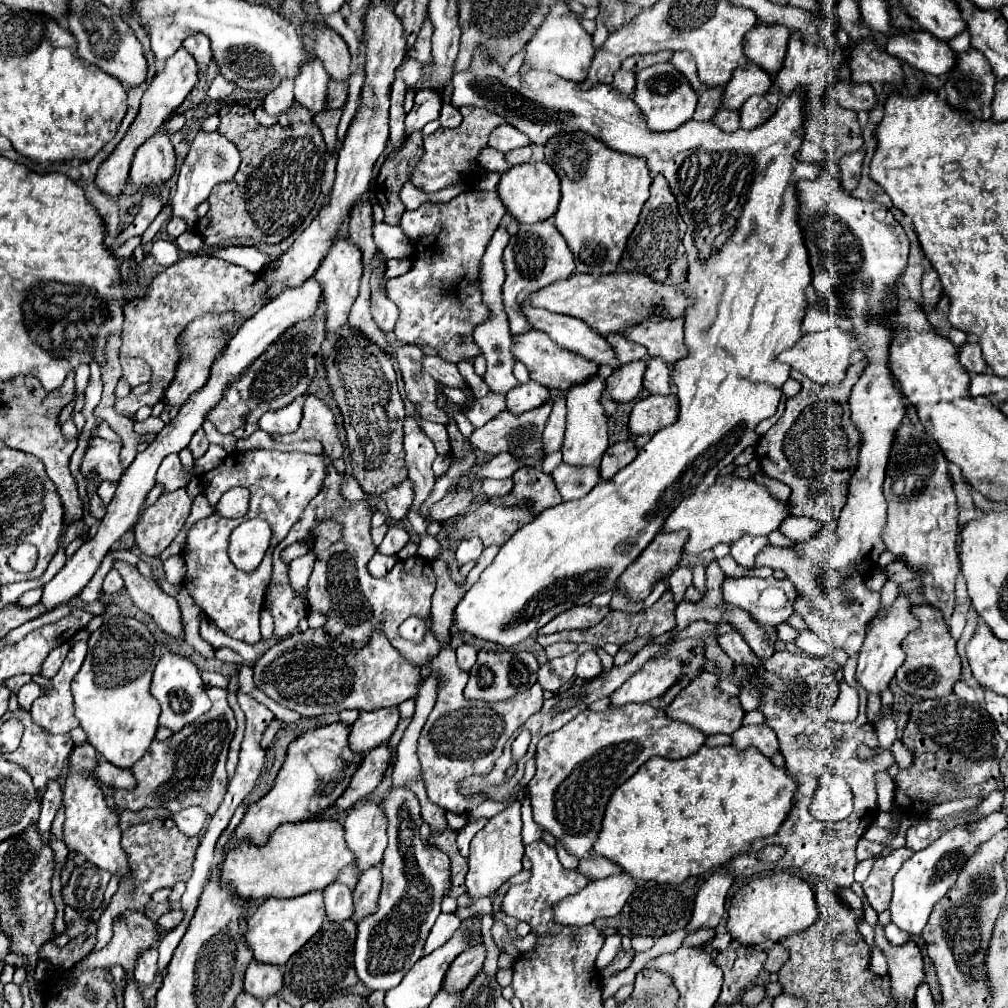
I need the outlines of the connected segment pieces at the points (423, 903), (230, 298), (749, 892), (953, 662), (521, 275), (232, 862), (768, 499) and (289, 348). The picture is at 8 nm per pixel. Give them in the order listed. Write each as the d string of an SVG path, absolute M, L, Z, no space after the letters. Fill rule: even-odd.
M391 788L381 802L389 818L389 844L383 854L383 890L377 910L357 924L355 970L371 990L391 990L423 956L425 938L441 912L441 898L451 876L449 856L421 840L421 812L417 796L403 788Z
M187 256L177 264L159 272L149 284L145 298L133 298L125 304L125 326L121 332L120 353L123 356L143 358L151 366L149 392L143 396L129 394L115 400L115 412L129 416L143 406L154 407L164 398L164 391L175 376L177 338L183 328L205 312L235 310L241 316L253 316L265 302L265 274L251 274L243 266L231 264L213 256ZM143 344L143 346L135 346Z
M777 872L765 878L757 878L737 890L729 904L727 930L737 942L745 946L755 946L765 940L779 942L791 934L803 932L807 926L815 922L815 918L817 908L811 886L797 874Z
M923 604L923 606L913 608L913 616L919 620L919 628L909 632L905 642L901 642L901 648L905 650L907 658L901 666L901 670L897 670L897 674L895 674L897 684L901 690L911 690L907 694L919 696L923 700L947 696L947 694L951 694L953 684L959 680L959 674L961 674L961 662L959 662L959 654L955 650L955 640L949 636L941 610L937 610L929 604Z
M553 218L535 222L535 224L523 224L517 234L509 238L509 244L503 252L503 264L507 272L507 280L503 284L503 306L509 316L509 328L513 336L529 332L533 326L529 326L529 320L525 314L521 314L521 302L535 290L549 286L555 280L569 278L575 270L573 252L569 250L565 238L555 228Z
M305 820L299 824L281 824L273 836L261 848L243 842L237 850L231 850L221 866L221 882L233 884L241 898L291 898L303 896L311 890L325 890L337 880L341 868L355 862L355 854L347 848L345 828L339 820Z
M725 476L717 478L717 482L709 490L685 498L677 506L677 510L669 514L661 532L687 530L689 538L683 546L683 554L701 554L703 550L709 550L719 542L729 544L745 534L767 536L769 532L777 530L787 516L789 516L789 504L783 504L773 496L769 496L769 492L763 486L755 484L753 480Z
M319 304L313 318L297 322L281 334L279 342L273 342L239 378L227 388L227 396L207 414L221 434L233 434L243 424L255 424L269 410L279 410L291 404L297 396L305 394L315 376L315 366L323 358L321 342L325 340L325 306Z

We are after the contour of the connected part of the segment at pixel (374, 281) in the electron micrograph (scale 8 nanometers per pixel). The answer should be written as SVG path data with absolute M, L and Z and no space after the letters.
M377 252L375 258L373 258L373 268L375 270L373 270L373 276L371 276L371 314L373 314L375 322L377 322L377 326L383 332L389 334L389 332L395 330L399 310L397 310L397 306L389 298L385 298L379 292L379 286L381 286L379 278L381 278L381 270L383 270L381 262L379 262L379 256L381 256L381 252Z

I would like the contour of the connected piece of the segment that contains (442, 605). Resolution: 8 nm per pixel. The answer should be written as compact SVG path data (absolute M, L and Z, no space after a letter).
M440 559L431 563L436 576L436 589L432 597L431 632L441 642L441 646L451 644L451 624L453 624L453 608L469 590L467 584L459 586L451 579L448 565Z

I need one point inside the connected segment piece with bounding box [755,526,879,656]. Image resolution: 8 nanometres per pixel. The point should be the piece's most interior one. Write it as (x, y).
(838, 612)

